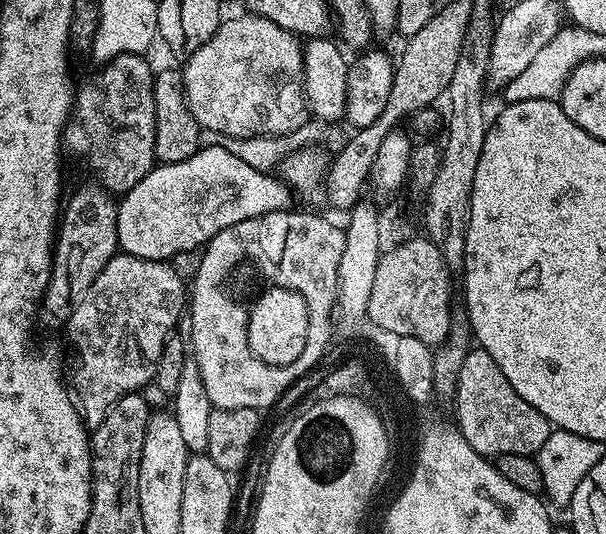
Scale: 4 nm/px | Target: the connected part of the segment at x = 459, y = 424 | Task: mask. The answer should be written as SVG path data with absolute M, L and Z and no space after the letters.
M481 348L468 349L465 360L461 364L461 372L457 376L457 384L453 395L455 401L454 425L459 434L478 454L488 460L494 460L508 454L509 456L521 456L529 454L538 455L541 444L551 435L552 425L533 404L521 400L505 380L501 368Z

